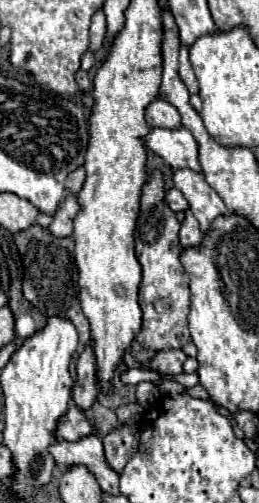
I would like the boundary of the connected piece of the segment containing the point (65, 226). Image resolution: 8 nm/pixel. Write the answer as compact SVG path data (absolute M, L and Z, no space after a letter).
M68 196L58 212L54 214L54 220L52 224L48 226L48 232L58 236L58 238L66 238L66 236L72 236L72 230L74 230L74 216L78 214L80 210L80 204L76 202L76 196Z

